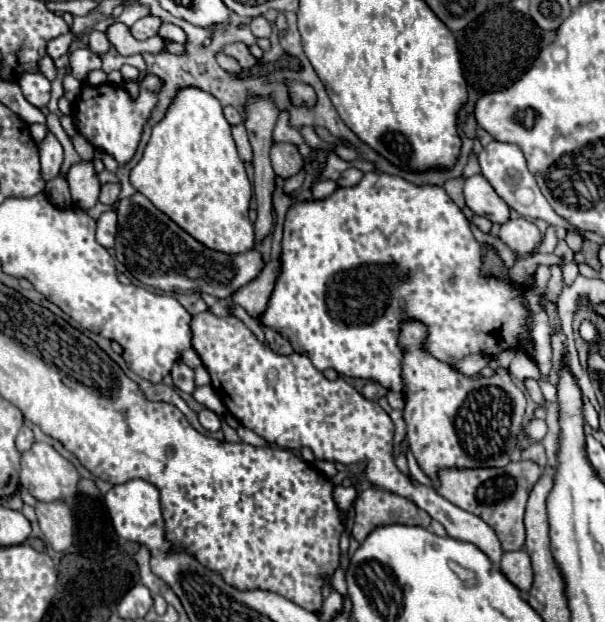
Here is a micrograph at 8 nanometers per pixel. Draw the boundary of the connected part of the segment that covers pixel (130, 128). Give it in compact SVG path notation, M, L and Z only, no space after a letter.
M88 47L72 51L68 59L70 59L70 73L82 83L82 91L78 101L74 101L74 115L72 115L78 135L82 135L94 149L114 157L118 165L124 167L136 155L142 129L150 119L154 107L158 105L158 95L164 81L156 75L146 75L140 81L138 97L132 97L124 87L114 83L102 83L98 87L88 83L88 73L102 67L102 59L96 53L92 53Z

